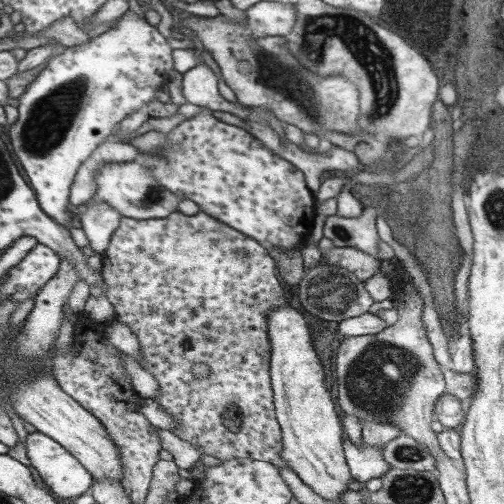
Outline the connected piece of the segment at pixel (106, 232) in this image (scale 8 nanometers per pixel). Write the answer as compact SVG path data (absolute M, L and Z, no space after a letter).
M92 202L88 211L80 216L82 230L96 255L102 256L107 251L114 230L118 229L120 215L106 202Z

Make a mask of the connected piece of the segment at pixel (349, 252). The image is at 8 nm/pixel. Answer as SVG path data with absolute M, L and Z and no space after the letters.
M339 248L330 250L330 253L322 253L322 258L331 265L339 266L352 272L360 282L366 282L368 278L382 272L383 264L376 257L358 250L358 248Z

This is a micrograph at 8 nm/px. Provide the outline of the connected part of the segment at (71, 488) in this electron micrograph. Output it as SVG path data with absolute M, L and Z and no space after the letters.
M35 431L28 433L26 442L27 455L32 466L39 470L43 482L59 497L72 498L72 496L76 496L78 498L80 494L85 494L86 490L93 486L91 472L88 472L79 459L69 449L64 448L59 441Z

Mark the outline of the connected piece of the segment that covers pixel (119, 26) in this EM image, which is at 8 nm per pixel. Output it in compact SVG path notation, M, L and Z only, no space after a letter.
M130 12L131 16L120 18L108 31L85 43L65 47L60 54L53 56L18 98L19 117L10 129L12 148L15 148L32 188L38 193L44 213L68 230L73 216L68 212L68 196L78 169L126 116L157 98L158 88L168 82L170 72L174 70L168 40L158 34L156 26L148 23L145 17L138 18Z

